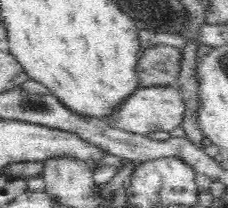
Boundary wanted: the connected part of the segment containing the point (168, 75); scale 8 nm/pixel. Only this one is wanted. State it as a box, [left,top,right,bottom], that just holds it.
[138,43,183,87]

